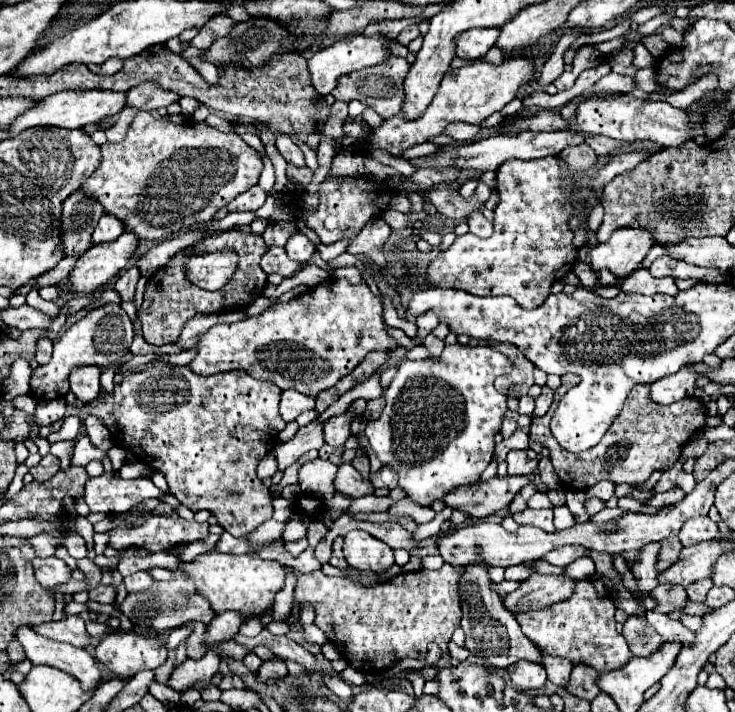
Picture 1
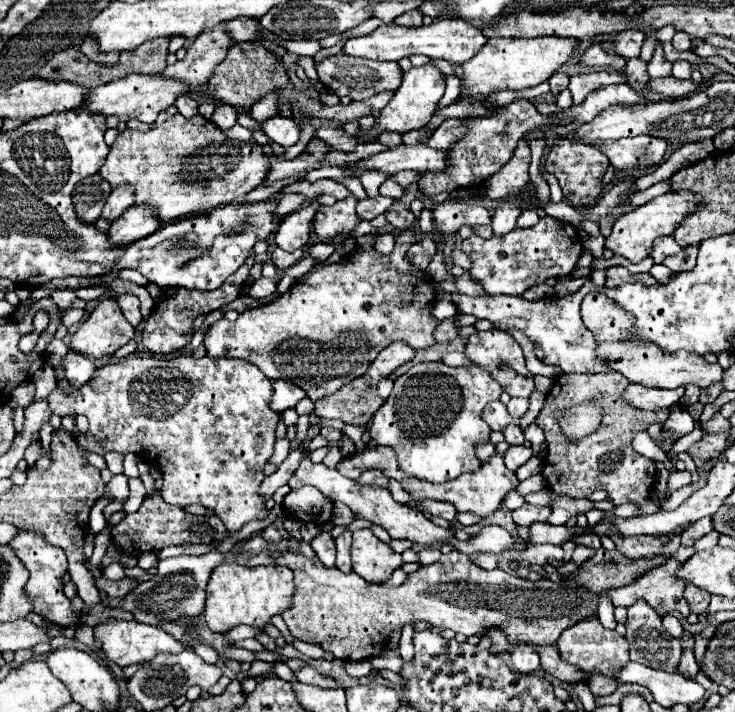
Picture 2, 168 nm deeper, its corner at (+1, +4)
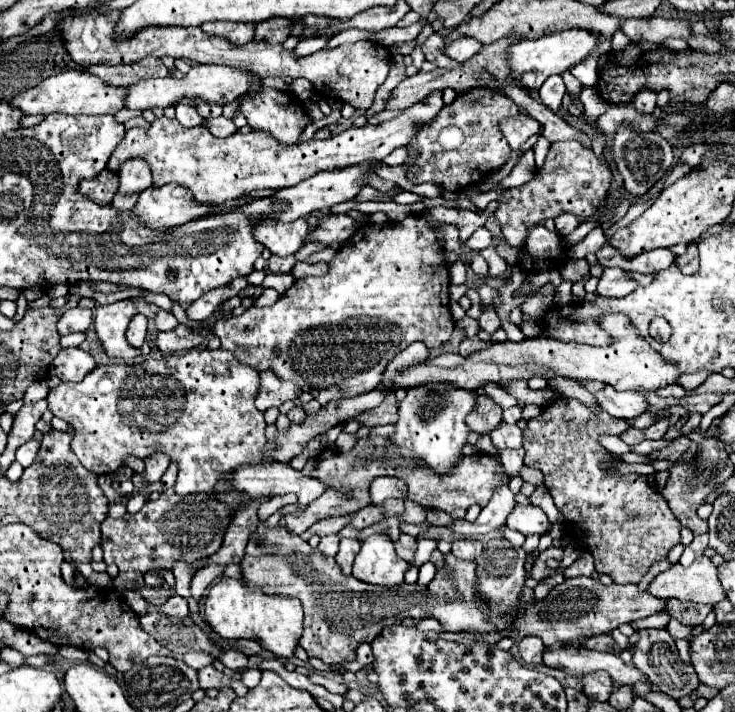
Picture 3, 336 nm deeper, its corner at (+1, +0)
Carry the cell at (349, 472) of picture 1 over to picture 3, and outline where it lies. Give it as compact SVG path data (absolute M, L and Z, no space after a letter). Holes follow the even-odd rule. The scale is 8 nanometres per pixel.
M379 476L371 482L371 500L373 504L381 504L387 498L407 498L407 486L403 480L389 478L389 476Z

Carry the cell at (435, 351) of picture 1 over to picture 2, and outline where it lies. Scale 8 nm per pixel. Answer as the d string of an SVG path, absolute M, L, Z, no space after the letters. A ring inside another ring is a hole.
M455 318L443 320L443 322L437 326L437 330L435 330L437 342L451 342L451 340L455 340L457 336L459 336L459 326L455 324Z

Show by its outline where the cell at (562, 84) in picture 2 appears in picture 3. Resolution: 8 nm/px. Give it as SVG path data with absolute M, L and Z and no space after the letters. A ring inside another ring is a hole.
M549 76L545 80L545 84L539 88L539 94L541 94L541 102L545 106L549 106L553 112L557 112L561 106L561 98L565 96L563 78L561 76Z

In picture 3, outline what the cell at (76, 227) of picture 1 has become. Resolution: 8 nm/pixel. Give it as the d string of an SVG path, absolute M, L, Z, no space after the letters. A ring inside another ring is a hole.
M107 170L107 180L105 182L101 182L101 178L95 178L95 180L89 180L89 182L85 180L85 182L81 182L79 192L85 198L97 202L99 206L109 206L111 200L113 200L113 194L117 192L117 184L119 184L117 174L113 178L111 176L113 176L113 172Z

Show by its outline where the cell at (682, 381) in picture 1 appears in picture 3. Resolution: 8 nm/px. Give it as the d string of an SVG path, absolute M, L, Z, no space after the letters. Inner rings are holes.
M605 386L601 392L595 394L597 402L603 406L605 412L617 418L637 418L649 410L649 402L639 392L621 392L613 390L613 386Z

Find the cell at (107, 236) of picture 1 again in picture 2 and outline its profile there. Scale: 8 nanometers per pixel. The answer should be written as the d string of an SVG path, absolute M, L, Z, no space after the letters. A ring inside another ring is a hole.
M117 186L113 192L111 192L111 196L109 196L109 200L107 200L107 204L105 204L105 210L103 210L103 218L107 218L107 220L115 220L115 218L119 218L119 214L121 212L125 212L129 206L133 206L135 204L135 194L133 194L133 186Z

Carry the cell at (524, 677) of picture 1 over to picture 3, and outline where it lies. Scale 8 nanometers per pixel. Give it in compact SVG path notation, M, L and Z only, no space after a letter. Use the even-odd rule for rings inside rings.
M527 636L527 638L523 638L523 640L517 644L517 648L519 648L521 660L523 660L525 664L537 666L537 664L543 662L545 646L543 646L541 638L537 638L537 636Z

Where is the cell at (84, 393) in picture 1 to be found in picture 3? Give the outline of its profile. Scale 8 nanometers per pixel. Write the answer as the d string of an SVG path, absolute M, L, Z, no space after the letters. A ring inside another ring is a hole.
M63 348L53 360L53 374L63 382L81 382L95 366L95 360L81 348Z

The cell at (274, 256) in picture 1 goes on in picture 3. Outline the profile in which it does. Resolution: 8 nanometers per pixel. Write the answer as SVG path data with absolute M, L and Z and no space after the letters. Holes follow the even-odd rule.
M271 256L267 260L267 268L269 272L273 274L279 274L279 272L291 272L291 268L295 266L297 258L295 256L289 256L289 258L281 258L281 256Z

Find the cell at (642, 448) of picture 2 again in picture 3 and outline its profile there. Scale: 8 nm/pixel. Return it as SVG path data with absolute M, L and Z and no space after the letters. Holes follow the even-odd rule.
M601 436L599 442L601 442L609 452L613 452L613 454L627 454L627 452L631 452L631 448L633 448L633 446L629 446L627 442L623 442L619 436Z

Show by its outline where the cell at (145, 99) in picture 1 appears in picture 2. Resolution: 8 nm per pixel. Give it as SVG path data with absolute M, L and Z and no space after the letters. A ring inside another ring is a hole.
M225 26L205 28L187 50L187 58L177 62L175 66L167 66L161 74L177 78L191 88L197 88L213 76L215 66L225 60L227 50L233 44L235 42L231 40Z

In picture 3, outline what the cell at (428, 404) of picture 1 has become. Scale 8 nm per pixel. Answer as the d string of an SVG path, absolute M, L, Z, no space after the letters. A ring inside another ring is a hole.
M443 382L409 388L405 400L399 404L399 420L393 424L395 432L389 436L389 440L393 440L395 446L409 448L419 460L425 462L429 472L439 474L439 476L451 474L453 466L461 458L461 448L467 444L467 436L471 434L465 418L473 410L473 406L477 404L477 398L479 398L479 394L475 390L461 390L461 388L453 386L453 384L443 384Z

